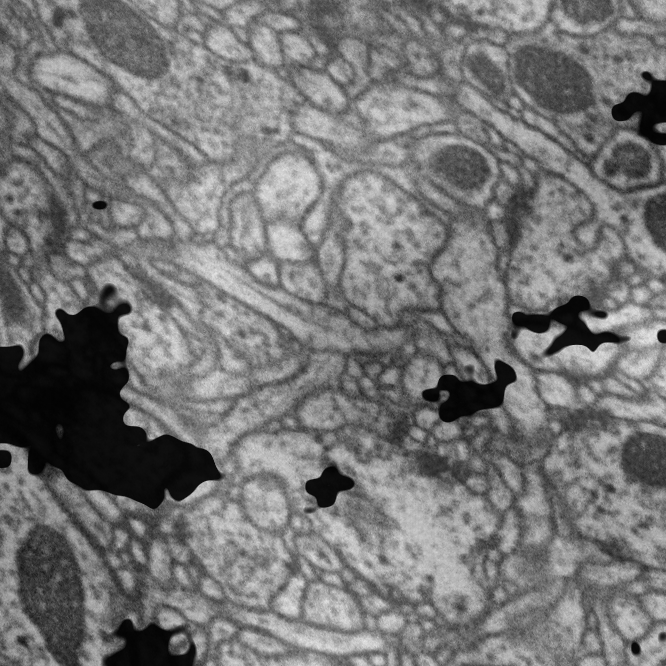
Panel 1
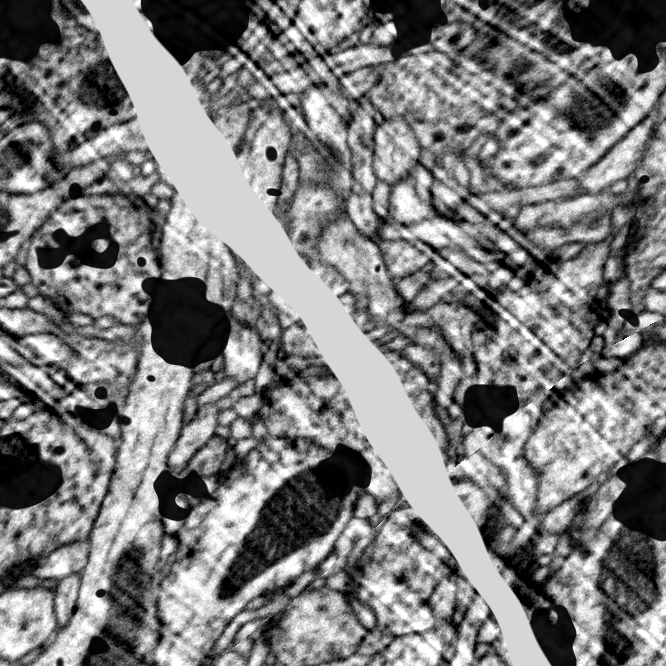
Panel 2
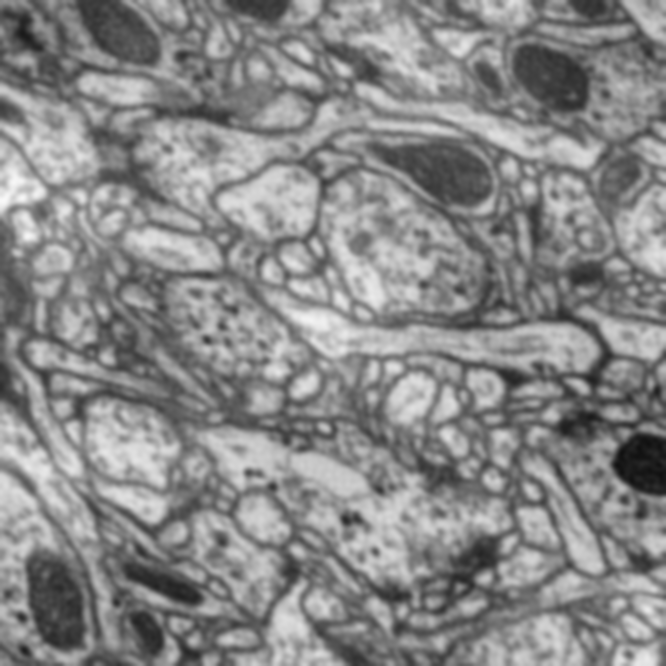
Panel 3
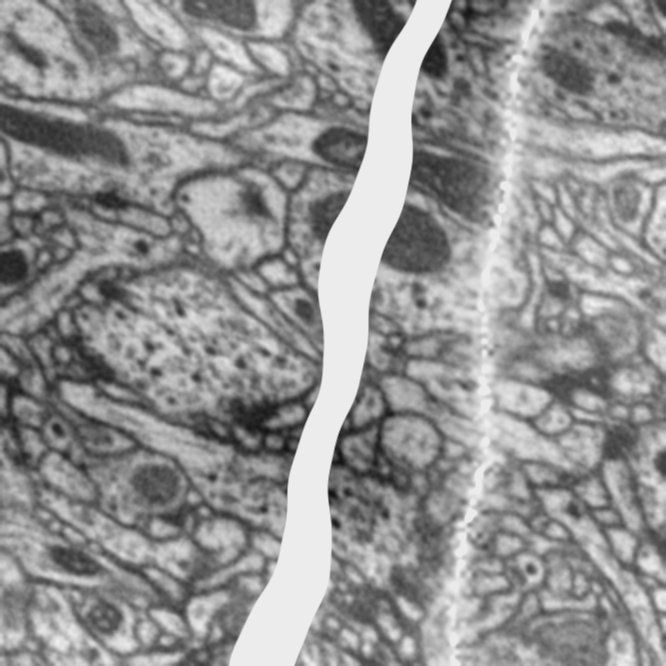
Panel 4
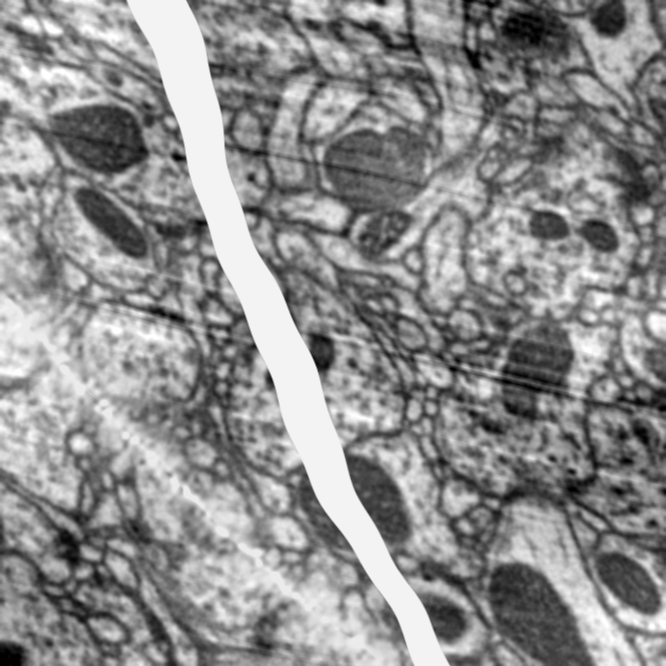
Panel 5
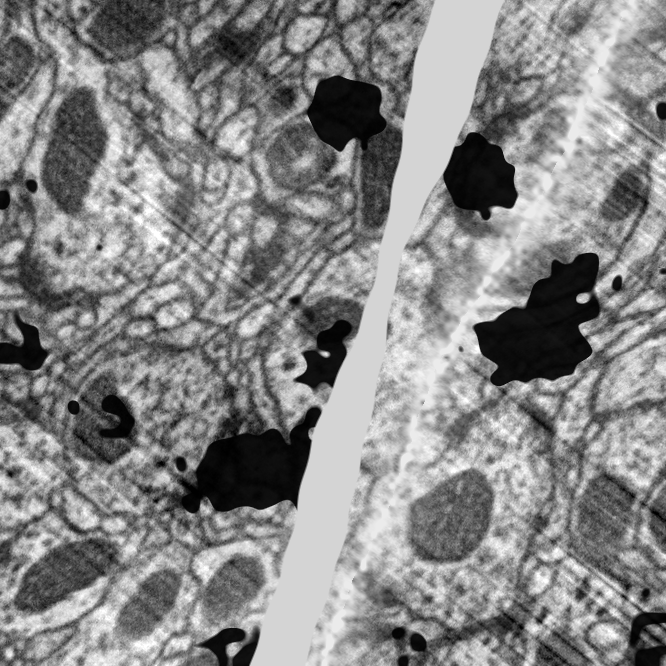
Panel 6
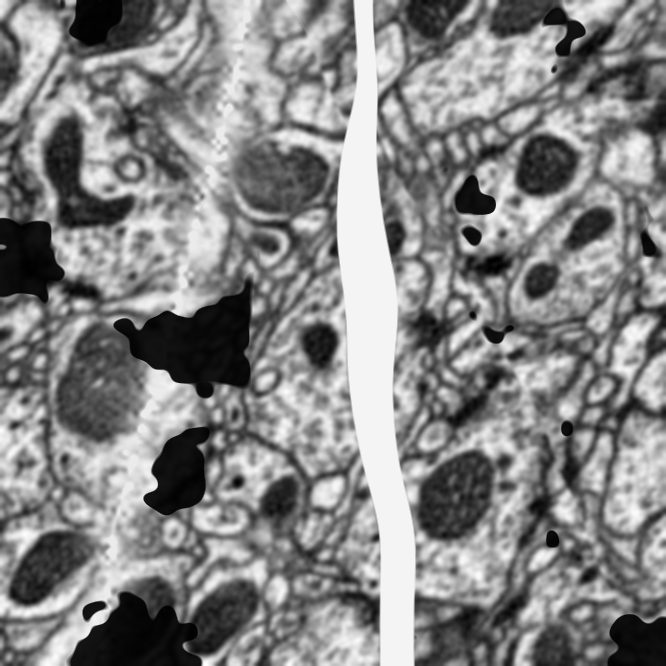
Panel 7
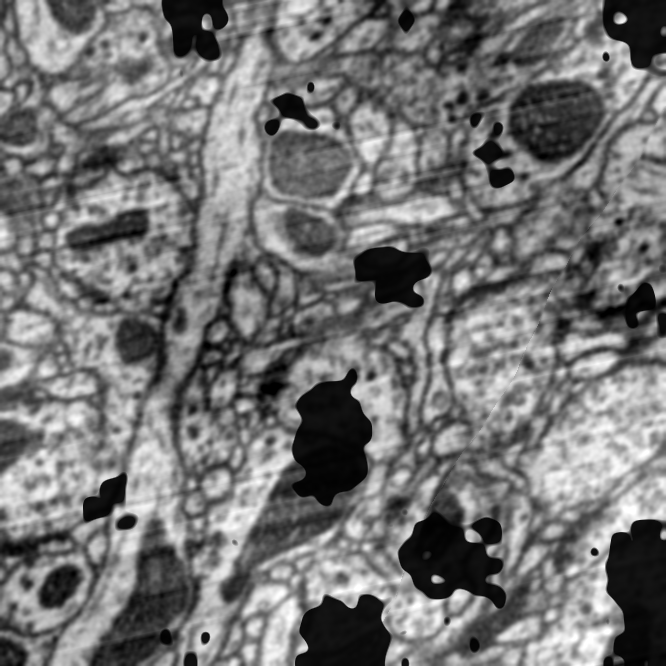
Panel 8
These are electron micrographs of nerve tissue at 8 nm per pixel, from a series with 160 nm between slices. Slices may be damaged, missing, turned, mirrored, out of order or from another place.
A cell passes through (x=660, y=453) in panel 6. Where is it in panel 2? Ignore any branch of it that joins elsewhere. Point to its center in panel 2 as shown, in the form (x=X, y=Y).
(x=598, y=419)

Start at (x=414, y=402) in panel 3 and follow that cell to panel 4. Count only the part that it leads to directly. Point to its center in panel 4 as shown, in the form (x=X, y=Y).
(x=410, y=443)

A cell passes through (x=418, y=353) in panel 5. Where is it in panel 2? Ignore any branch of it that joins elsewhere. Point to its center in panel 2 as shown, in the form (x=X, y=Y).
(x=193, y=437)

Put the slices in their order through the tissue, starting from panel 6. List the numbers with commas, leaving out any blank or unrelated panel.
6, 7, 5, 8, 2, 1, 3, 4

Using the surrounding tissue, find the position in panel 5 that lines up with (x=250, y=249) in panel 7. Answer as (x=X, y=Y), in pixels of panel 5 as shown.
(x=400, y=240)

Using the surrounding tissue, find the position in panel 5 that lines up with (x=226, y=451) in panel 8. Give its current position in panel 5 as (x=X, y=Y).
(x=455, y=455)

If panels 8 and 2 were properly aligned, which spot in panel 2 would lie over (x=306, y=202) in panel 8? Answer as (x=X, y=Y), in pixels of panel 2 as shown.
(x=330, y=199)

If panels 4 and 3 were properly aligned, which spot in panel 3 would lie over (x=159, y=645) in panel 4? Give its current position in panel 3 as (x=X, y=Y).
(x=199, y=645)

